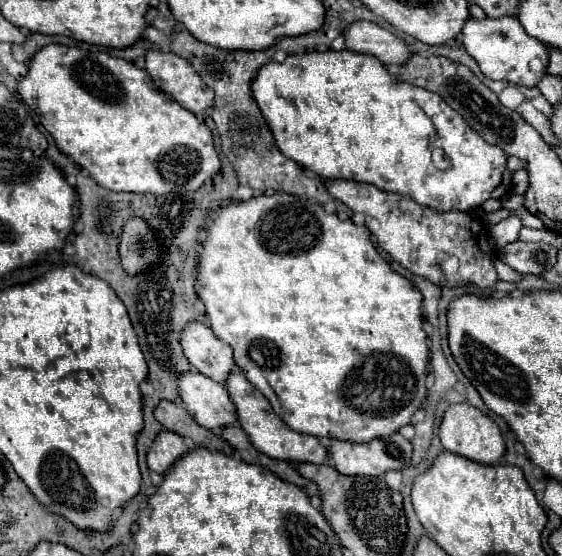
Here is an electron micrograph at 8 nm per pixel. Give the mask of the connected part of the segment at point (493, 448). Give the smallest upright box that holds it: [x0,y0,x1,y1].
[438,403,506,465]

